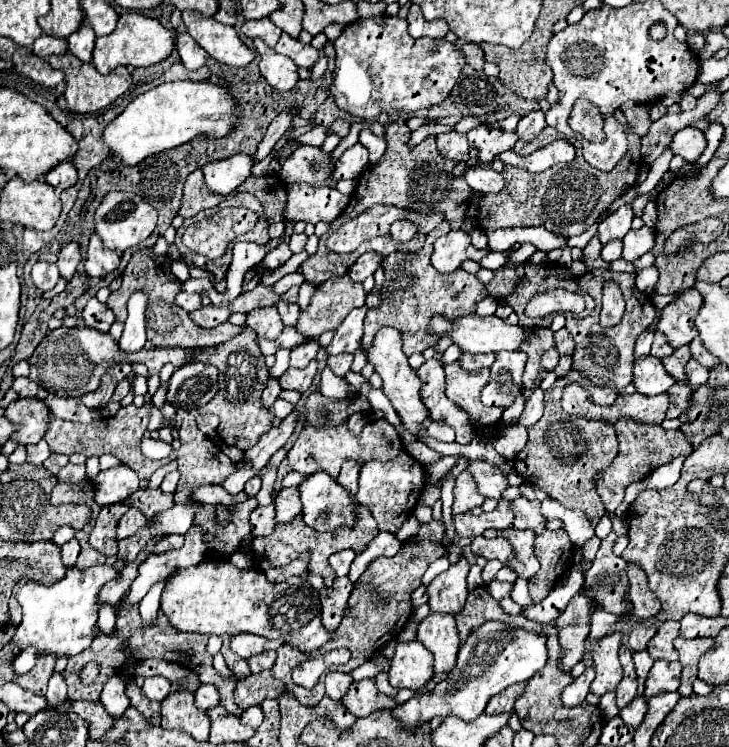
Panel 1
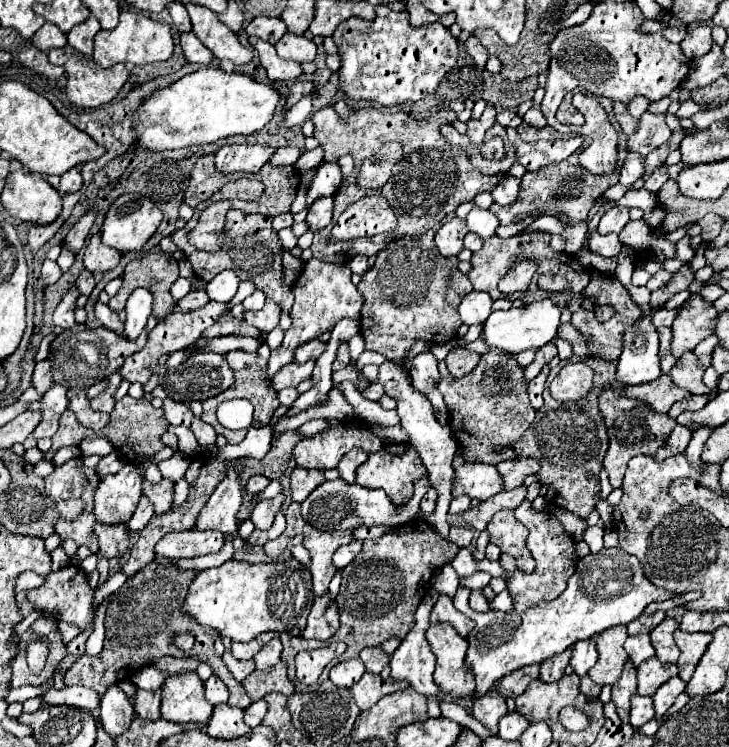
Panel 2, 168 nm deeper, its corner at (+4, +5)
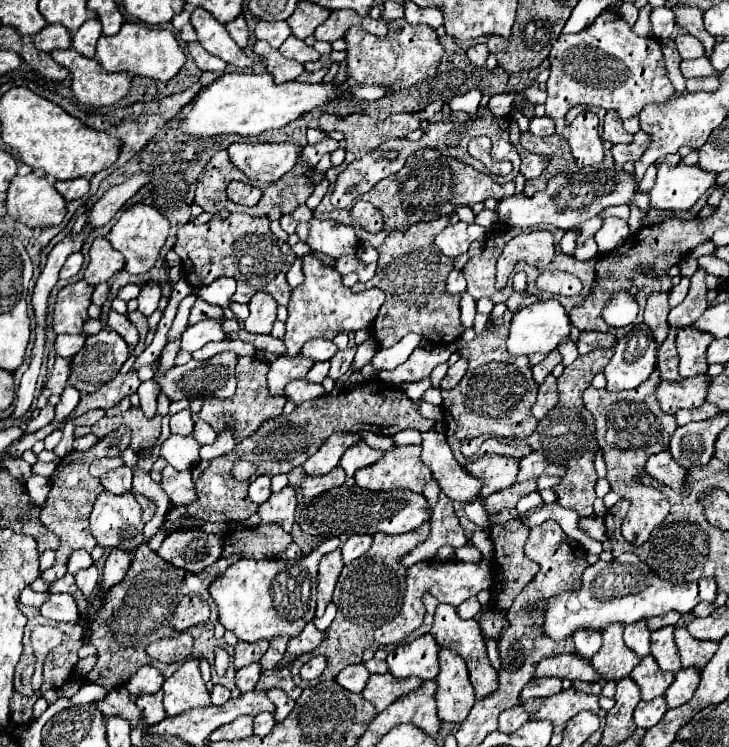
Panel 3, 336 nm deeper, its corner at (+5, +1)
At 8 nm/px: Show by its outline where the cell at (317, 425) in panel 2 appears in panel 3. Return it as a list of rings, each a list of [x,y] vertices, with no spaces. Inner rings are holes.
[[[361,431],[361,433],[353,433],[365,440],[370,447],[381,449],[382,451],[393,449],[396,445],[391,437],[383,437],[375,435],[371,431]]]

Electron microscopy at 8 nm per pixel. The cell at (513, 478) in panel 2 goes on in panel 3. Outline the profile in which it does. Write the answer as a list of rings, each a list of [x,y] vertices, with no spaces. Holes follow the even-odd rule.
[[[533,451],[527,457],[521,459],[519,465],[519,475],[517,481],[527,481],[527,479],[537,479],[541,475],[565,475],[565,467],[563,465],[555,465],[551,463],[541,451]]]

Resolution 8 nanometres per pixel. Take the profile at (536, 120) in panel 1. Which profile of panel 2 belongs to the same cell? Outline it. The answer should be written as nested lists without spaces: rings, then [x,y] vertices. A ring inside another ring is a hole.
[[[530,107],[528,111],[526,111],[526,115],[524,115],[524,123],[528,123],[528,125],[534,125],[534,127],[544,127],[546,125],[546,119],[544,119],[544,115],[542,115],[542,111],[540,111],[540,107]]]

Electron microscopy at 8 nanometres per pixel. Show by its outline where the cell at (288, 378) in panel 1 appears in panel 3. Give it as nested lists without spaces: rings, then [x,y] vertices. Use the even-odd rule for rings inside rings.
[[[295,355],[295,357],[277,357],[271,365],[269,365],[269,373],[267,373],[267,387],[273,395],[283,395],[285,385],[291,383],[293,379],[303,379],[307,375],[307,371],[313,367],[313,359],[307,359],[303,355]]]

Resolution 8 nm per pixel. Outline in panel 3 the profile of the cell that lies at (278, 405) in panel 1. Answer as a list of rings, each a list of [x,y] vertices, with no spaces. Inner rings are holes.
[[[307,379],[291,381],[291,383],[287,385],[287,389],[285,389],[285,397],[291,399],[291,401],[295,401],[297,405],[303,403],[303,401],[317,399],[317,397],[321,397],[321,395],[325,395],[323,385],[319,385],[319,383],[311,383],[311,381],[307,381]]]

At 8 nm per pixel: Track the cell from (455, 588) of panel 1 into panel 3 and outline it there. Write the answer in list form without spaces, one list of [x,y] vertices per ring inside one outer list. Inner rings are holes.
[[[441,603],[437,607],[437,613],[435,613],[435,623],[433,623],[431,635],[435,637],[435,641],[439,643],[439,647],[447,647],[447,649],[455,651],[457,655],[461,655],[465,659],[467,669],[469,669],[469,675],[471,675],[471,683],[475,687],[477,699],[483,699],[485,695],[491,695],[497,689],[497,671],[491,667],[491,663],[487,659],[485,639],[483,639],[483,633],[481,633],[479,623],[475,619],[467,619],[465,621],[465,619],[461,619],[457,615],[457,611],[451,605]]]

